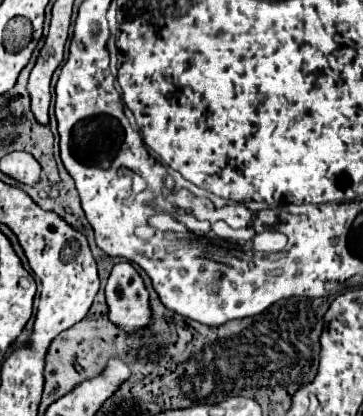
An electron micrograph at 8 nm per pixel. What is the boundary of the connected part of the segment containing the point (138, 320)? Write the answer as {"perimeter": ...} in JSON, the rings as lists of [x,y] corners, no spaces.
{"perimeter":[[[116,264],[106,282],[108,318],[126,334],[150,328],[150,298],[132,264]]]}

